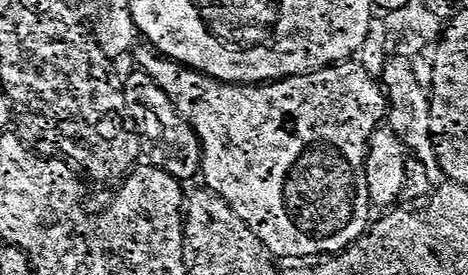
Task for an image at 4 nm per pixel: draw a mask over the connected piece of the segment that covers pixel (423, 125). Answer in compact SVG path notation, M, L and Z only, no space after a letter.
M411 58L387 59L384 66L384 78L382 85L385 94L388 95L388 117L387 125L399 136L402 144L408 149L409 155L416 158L424 165L424 174L430 181L440 184L445 181L442 168L438 164L436 155L436 140L432 137L430 128L430 112L432 111L432 100L430 90L427 85L420 83L420 78L416 75L417 63Z

